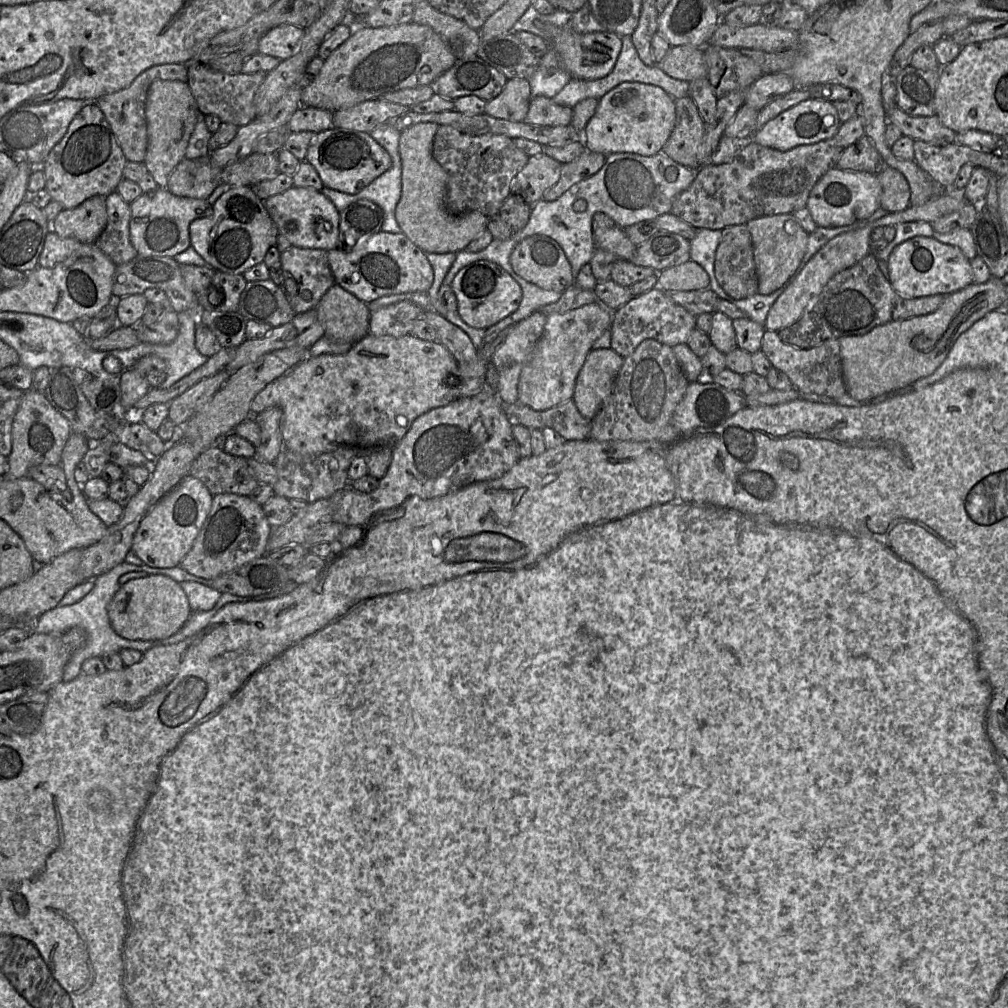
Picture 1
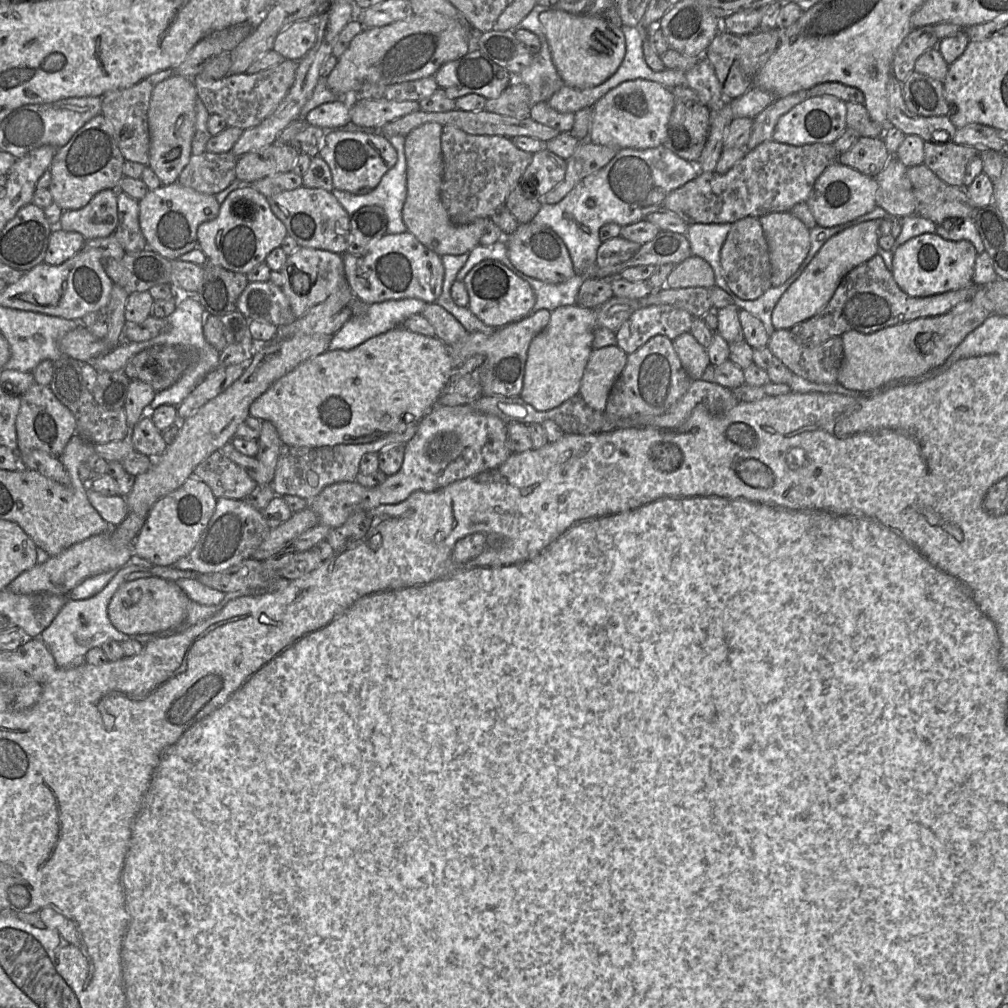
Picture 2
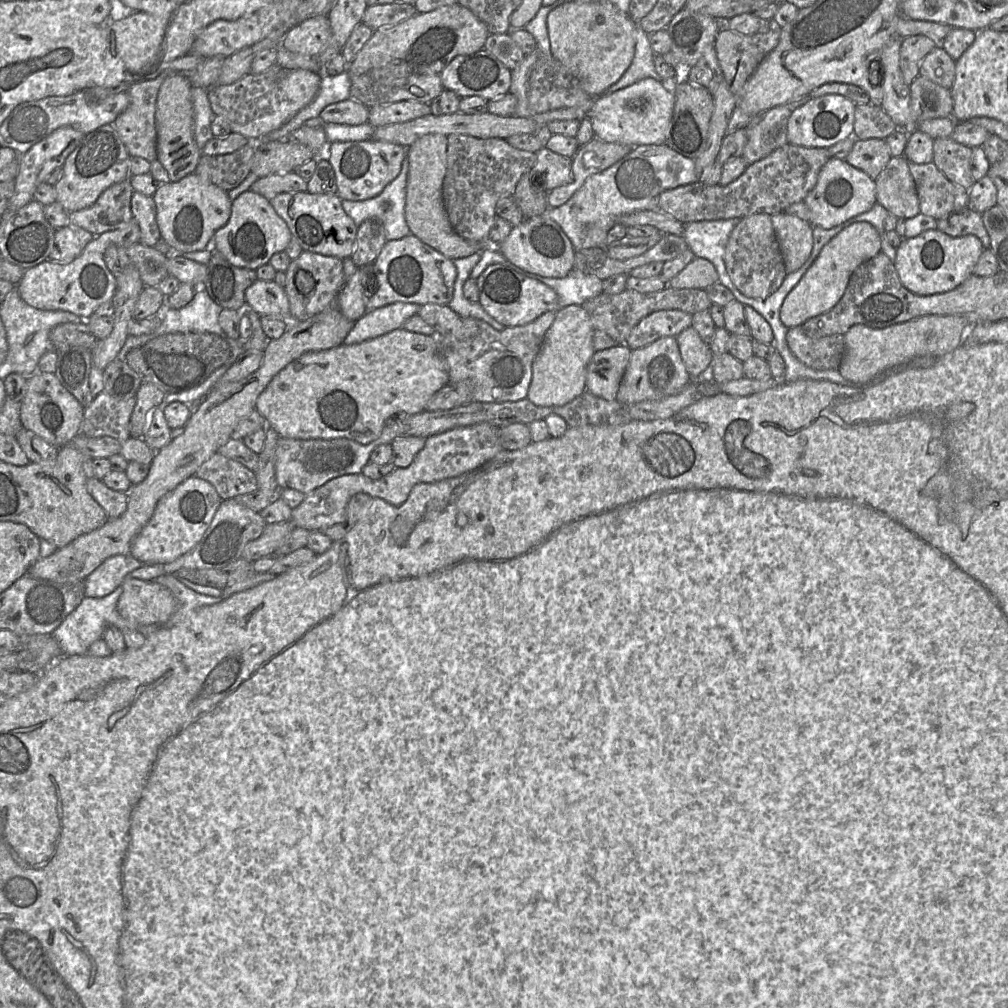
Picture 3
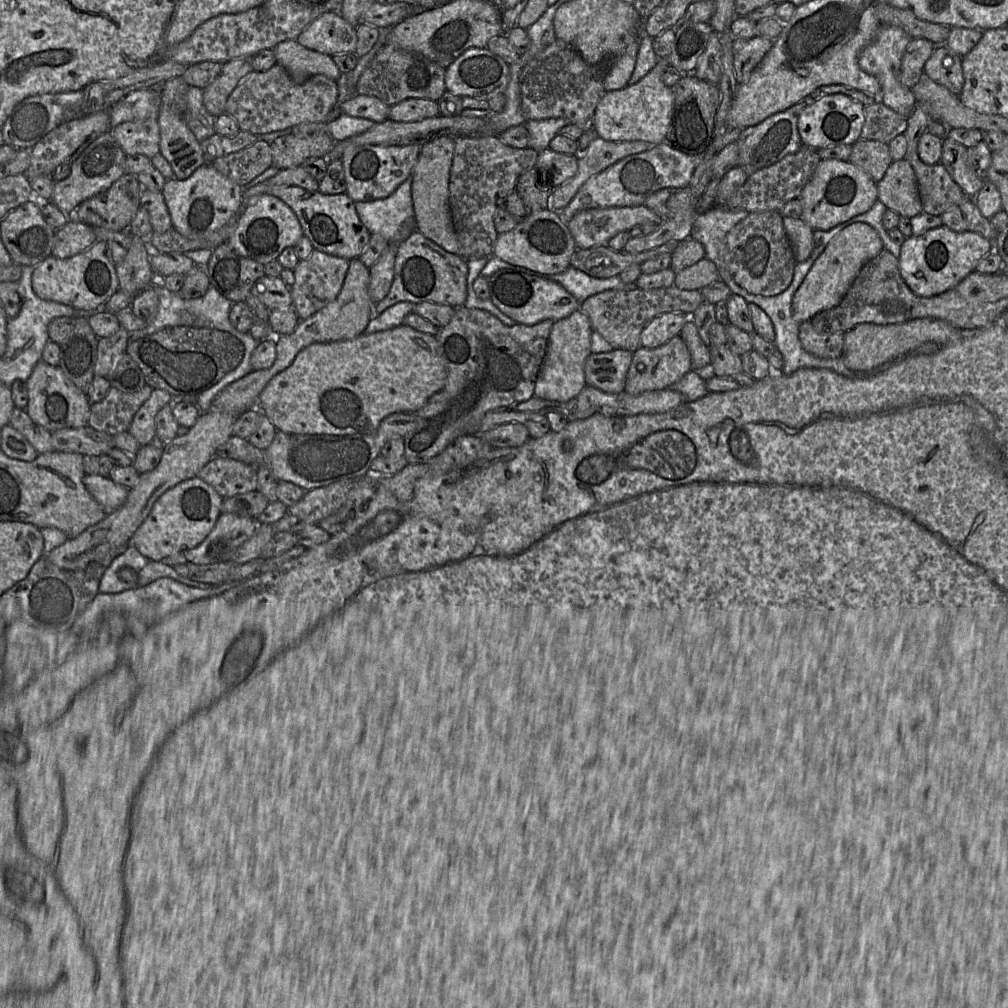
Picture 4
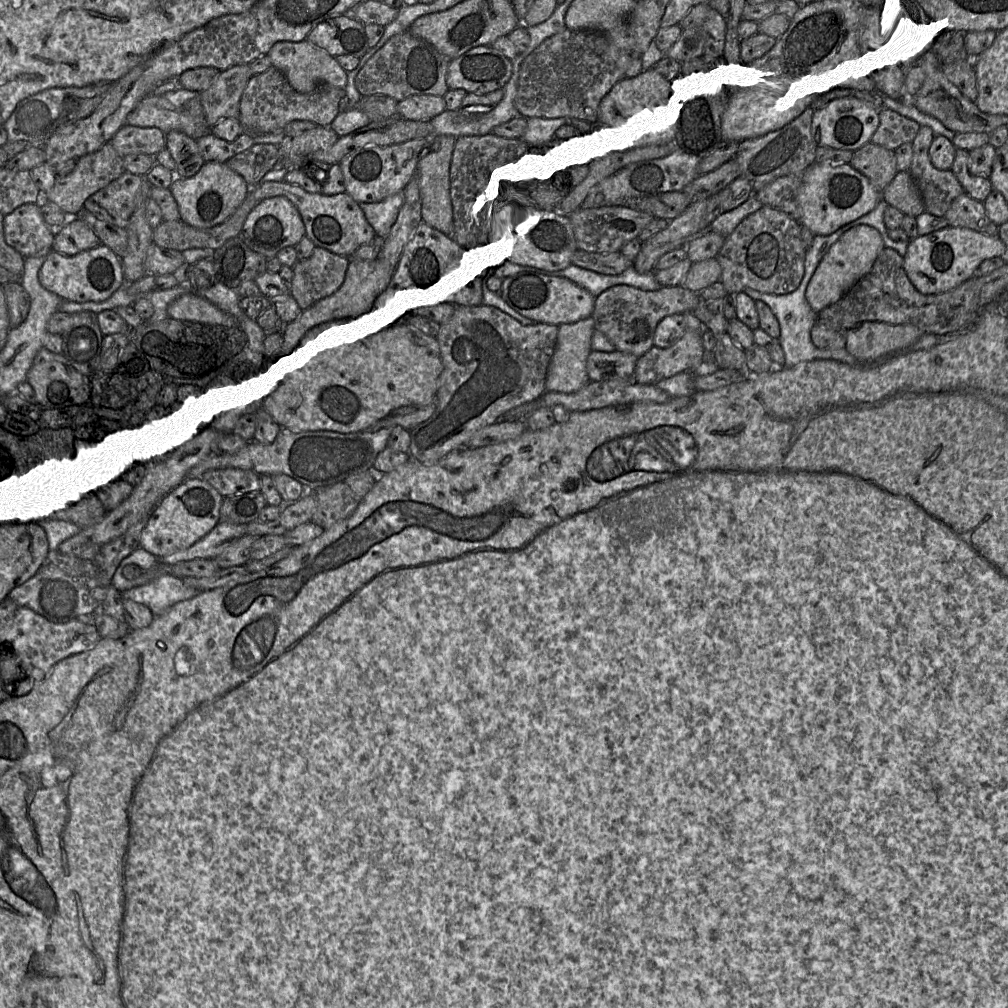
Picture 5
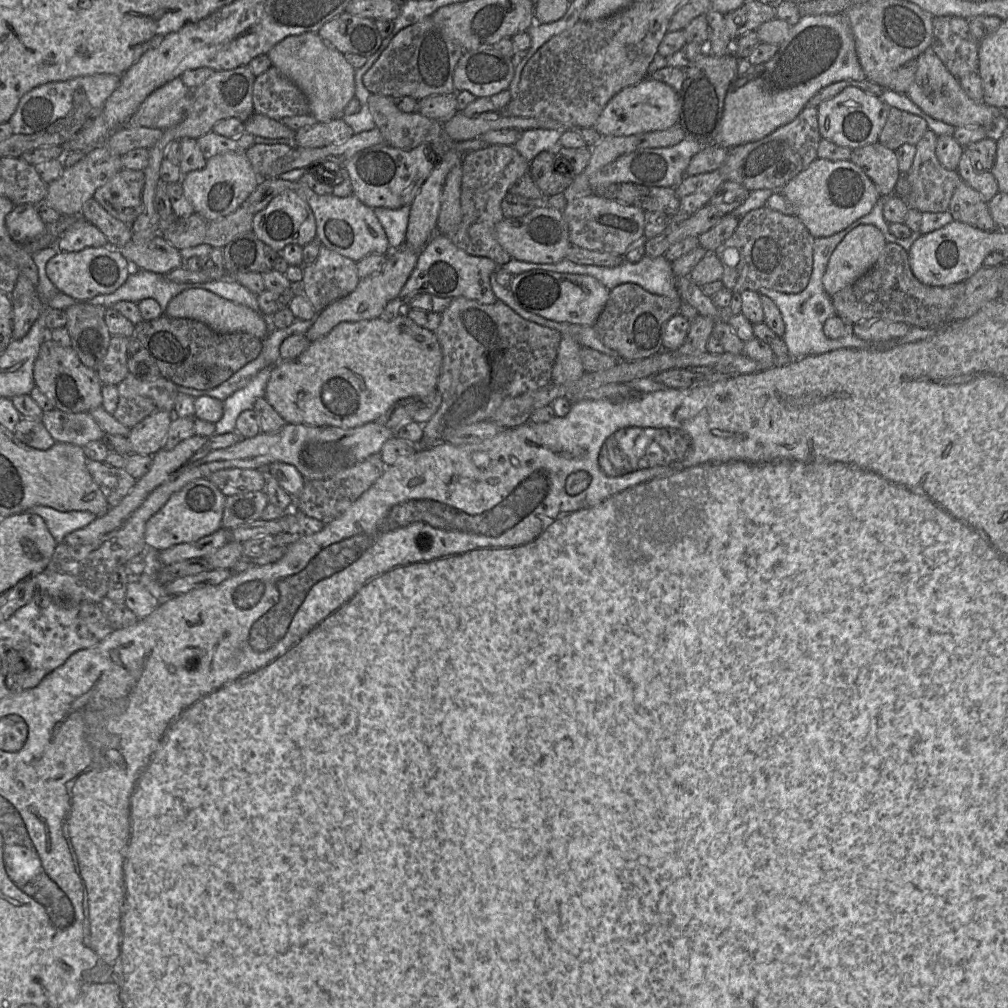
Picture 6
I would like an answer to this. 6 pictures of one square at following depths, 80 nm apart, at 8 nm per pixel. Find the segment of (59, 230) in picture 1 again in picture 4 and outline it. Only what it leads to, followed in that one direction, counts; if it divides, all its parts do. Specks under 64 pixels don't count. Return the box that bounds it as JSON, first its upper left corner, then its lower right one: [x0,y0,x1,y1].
[73,173,142,231]

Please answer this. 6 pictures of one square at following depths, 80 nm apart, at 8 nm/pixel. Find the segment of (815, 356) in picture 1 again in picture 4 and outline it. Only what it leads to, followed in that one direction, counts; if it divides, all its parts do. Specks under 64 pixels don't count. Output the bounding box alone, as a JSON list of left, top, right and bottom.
[799,321,844,359]

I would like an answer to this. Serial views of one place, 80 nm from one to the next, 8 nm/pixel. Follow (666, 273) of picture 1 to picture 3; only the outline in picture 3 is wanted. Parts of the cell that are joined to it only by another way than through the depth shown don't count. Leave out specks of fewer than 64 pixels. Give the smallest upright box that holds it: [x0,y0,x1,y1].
[668,257,719,289]

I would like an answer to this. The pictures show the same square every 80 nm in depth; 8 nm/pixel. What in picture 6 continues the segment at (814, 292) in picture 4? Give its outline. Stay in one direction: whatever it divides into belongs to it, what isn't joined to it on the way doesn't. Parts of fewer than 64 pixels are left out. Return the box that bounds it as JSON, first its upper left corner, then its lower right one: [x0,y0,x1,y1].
[822,225,886,297]

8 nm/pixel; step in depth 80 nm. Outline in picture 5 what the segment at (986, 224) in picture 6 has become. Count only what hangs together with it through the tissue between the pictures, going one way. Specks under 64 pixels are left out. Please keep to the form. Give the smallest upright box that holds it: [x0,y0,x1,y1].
[943,193,998,236]

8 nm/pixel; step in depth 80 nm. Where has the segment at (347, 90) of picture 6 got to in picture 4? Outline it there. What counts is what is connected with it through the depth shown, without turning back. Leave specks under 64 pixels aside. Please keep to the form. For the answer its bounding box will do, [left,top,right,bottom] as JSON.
[273,40,341,84]

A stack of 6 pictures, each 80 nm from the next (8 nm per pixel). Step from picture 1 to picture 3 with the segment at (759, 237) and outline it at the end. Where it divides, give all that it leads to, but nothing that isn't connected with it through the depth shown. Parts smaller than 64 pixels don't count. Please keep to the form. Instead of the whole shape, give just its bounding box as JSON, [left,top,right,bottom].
[771,212,813,275]

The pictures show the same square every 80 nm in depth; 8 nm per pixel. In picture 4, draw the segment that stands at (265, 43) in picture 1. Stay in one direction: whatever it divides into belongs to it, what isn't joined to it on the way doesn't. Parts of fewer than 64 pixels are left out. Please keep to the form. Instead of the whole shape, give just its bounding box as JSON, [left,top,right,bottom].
[296,12,357,56]

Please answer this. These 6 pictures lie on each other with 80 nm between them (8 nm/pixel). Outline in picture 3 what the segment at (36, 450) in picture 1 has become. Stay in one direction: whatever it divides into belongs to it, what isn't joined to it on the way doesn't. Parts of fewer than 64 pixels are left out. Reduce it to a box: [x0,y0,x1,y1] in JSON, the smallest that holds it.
[20,372,84,448]

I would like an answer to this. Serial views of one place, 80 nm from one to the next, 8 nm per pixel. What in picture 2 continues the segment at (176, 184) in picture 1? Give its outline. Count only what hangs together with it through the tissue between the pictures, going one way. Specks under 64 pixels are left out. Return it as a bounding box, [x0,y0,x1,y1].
[177,152,238,195]

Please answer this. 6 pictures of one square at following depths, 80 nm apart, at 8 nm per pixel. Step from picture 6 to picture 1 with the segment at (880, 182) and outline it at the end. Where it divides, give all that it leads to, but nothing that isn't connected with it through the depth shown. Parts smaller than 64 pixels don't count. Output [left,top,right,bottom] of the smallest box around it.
[836,135,885,174]

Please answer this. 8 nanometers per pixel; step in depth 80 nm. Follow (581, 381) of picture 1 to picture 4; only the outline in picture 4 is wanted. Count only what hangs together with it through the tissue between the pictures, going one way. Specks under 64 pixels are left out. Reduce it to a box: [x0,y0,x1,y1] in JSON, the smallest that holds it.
[585,349,633,394]

